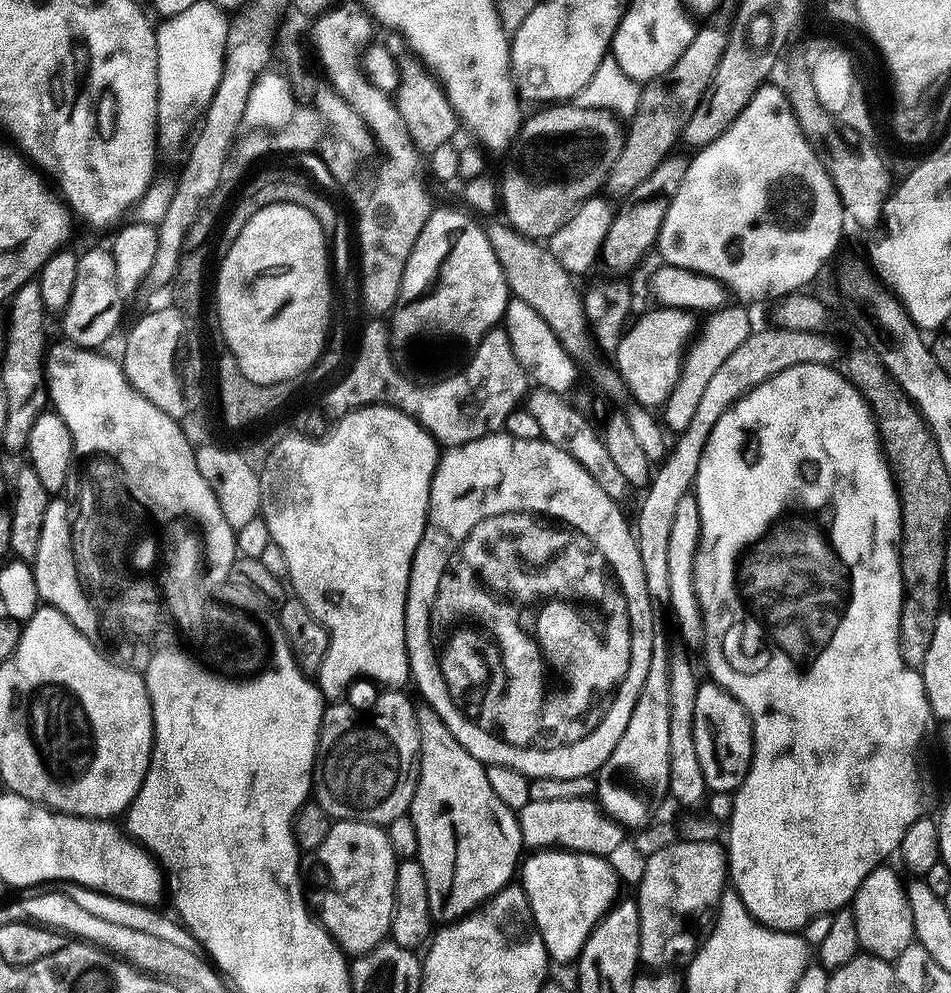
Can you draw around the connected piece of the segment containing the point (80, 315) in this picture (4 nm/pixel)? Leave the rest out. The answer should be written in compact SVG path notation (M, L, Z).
M107 247L92 248L78 256L78 278L74 278L74 294L62 313L64 332L77 348L100 350L116 332L120 324L120 299L122 293L116 281L114 258Z

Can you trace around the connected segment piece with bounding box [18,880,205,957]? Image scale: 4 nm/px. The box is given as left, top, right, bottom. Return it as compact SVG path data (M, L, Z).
M47 880L46 882L32 884L28 888L19 889L18 892L21 900L41 897L42 894L62 894L63 897L70 898L71 901L82 906L83 909L90 911L95 917L114 922L115 925L123 928L125 933L142 931L143 934L150 934L151 937L162 938L163 941L170 942L172 946L179 946L180 949L186 950L187 953L201 957L205 955L203 944L198 942L198 938L194 938L191 930L184 927L179 919L173 918L171 915L168 917L166 913L159 912L161 910L159 907L135 904L129 900L118 900L115 896L108 896L104 892L87 888L73 880Z

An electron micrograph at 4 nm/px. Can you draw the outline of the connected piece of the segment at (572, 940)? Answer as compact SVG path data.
M536 850L529 856L532 857L529 860L527 857L519 869L518 880L528 896L536 929L542 934L542 942L555 963L556 960L560 964L566 963L567 960L575 961L588 941L588 935L617 899L616 872L608 865L609 861L605 857L591 856L585 852Z

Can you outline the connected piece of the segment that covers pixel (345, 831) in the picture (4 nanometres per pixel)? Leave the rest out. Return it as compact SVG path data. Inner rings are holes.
M337 820L326 834L326 842L322 842L318 859L328 881L317 890L314 908L325 930L352 958L385 943L392 931L398 863L387 831L379 824L361 820Z

